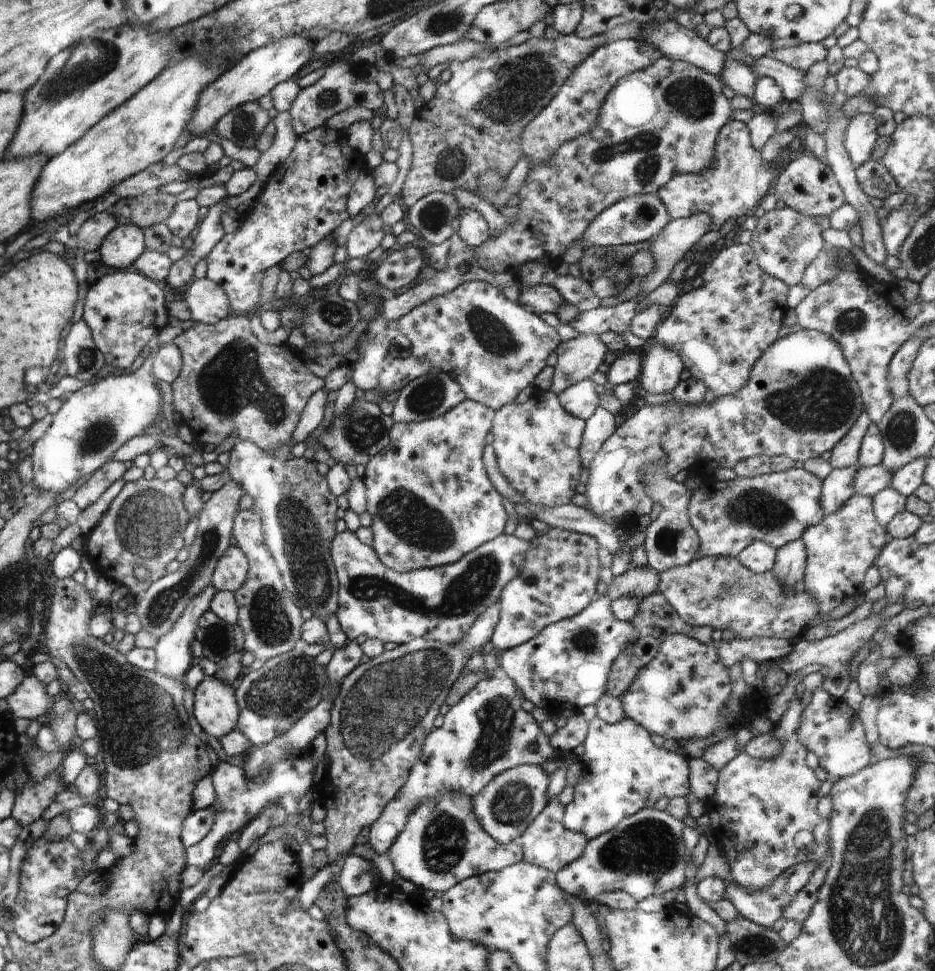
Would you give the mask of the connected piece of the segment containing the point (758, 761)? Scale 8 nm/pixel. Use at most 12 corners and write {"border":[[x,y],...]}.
{"border":[[795,695],[771,759],[738,753],[705,801],[737,885],[817,864],[782,911],[802,924],[833,857]]}

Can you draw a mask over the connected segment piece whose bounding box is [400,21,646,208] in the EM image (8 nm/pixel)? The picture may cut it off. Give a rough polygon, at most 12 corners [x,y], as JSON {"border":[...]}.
{"border":[[628,21],[589,39],[530,37],[427,74],[406,208],[506,178],[523,128]]}

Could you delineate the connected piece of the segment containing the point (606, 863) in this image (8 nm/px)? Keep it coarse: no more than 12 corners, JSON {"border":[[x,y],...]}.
{"border":[[641,808],[555,873],[566,895],[685,885],[683,821]]}

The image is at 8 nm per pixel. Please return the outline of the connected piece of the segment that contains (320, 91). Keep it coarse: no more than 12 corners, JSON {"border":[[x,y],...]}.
{"border":[[334,62],[289,108],[302,135],[328,118],[384,106],[382,90]]}

